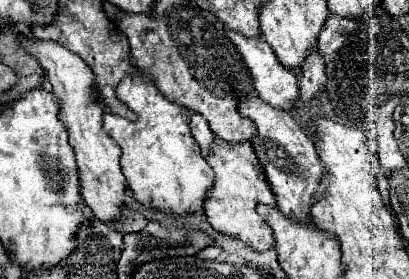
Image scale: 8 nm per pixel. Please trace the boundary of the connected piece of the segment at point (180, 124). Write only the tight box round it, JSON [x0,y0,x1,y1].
[103,71,215,213]

